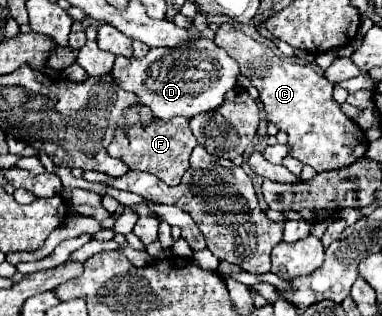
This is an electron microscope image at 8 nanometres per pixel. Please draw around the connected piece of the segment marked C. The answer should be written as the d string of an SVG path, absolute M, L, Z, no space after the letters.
M231 24L219 26L215 32L215 44L239 62L241 74L247 76L259 90L267 122L273 122L279 130L287 132L287 144L291 146L289 156L297 158L301 164L309 164L317 172L341 170L343 166L351 166L365 156L365 132L359 128L357 136L357 124L341 112L331 94L333 86L323 74L315 72L307 64L297 64L293 60L277 56L267 44L255 42L241 30L235 30Z

